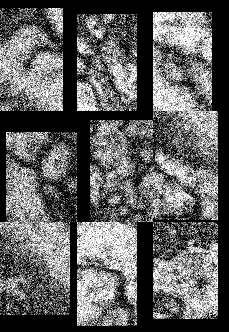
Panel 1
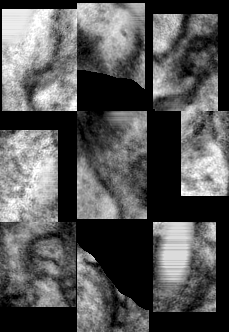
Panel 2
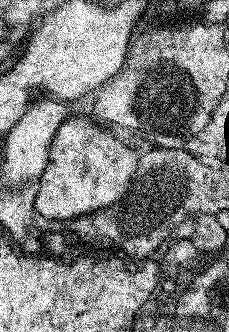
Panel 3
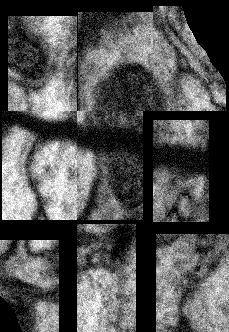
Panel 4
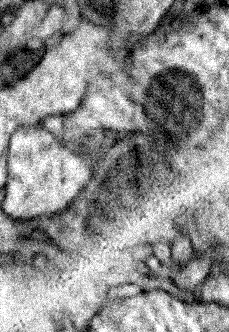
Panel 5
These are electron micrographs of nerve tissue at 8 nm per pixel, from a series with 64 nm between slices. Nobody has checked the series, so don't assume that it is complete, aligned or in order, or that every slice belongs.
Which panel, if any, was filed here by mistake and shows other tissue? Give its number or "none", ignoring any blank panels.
none

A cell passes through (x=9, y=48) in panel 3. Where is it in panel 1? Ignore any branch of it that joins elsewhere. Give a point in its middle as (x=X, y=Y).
(x=55, y=167)

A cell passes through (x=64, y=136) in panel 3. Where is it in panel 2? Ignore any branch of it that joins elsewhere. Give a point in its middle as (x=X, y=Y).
(x=190, y=183)

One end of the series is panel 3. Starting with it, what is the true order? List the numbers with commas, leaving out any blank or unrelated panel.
3, 2, 4, 5, 1

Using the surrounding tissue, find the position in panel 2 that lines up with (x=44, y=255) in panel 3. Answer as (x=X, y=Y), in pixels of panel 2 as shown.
(x=201, y=77)

